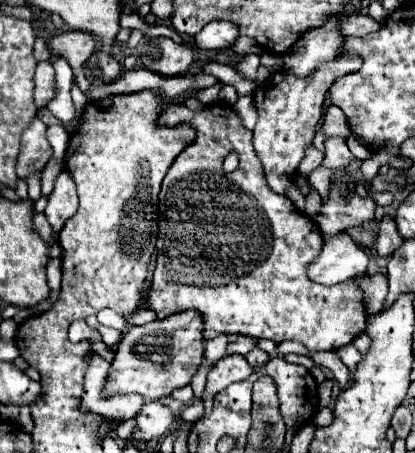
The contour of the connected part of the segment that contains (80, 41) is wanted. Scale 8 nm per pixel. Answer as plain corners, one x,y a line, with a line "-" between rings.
68,31
68,33
52,37
50,45
52,45
52,55
62,55
68,59
74,76
79,77
79,80
75,80
78,87
86,93
91,83
85,76
83,65
96,51
94,35
86,31

